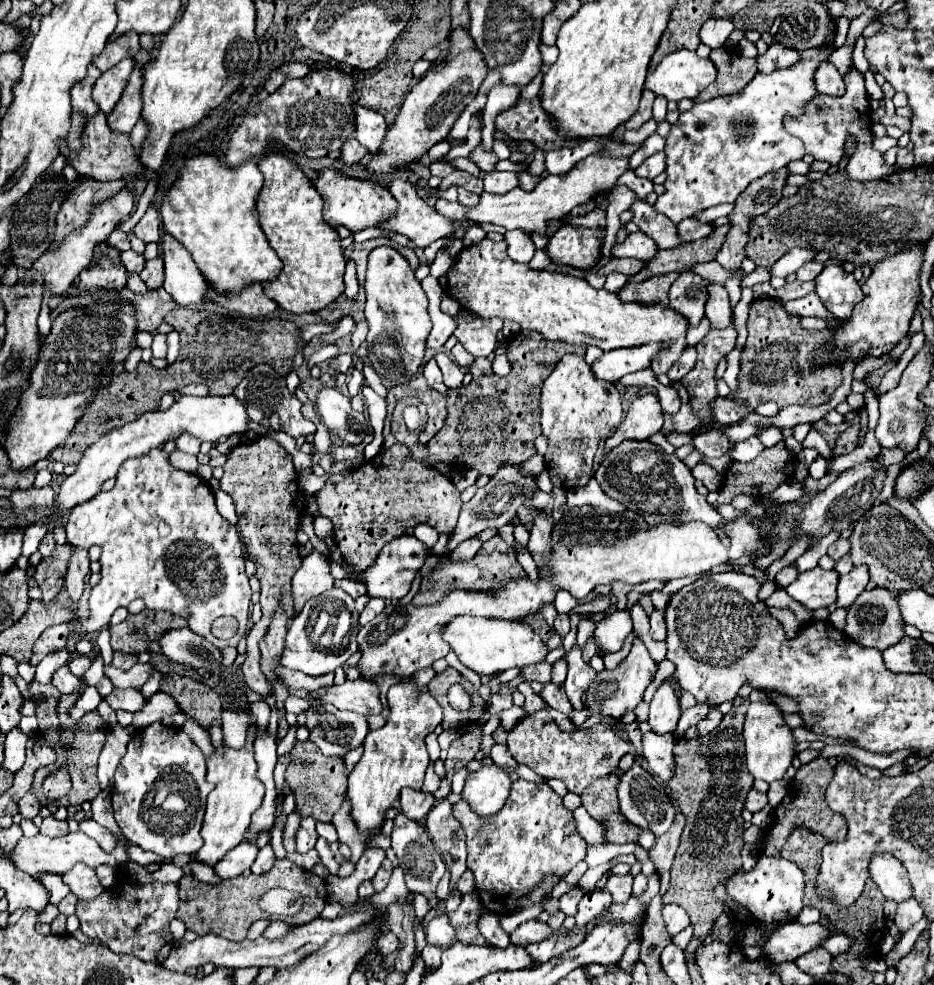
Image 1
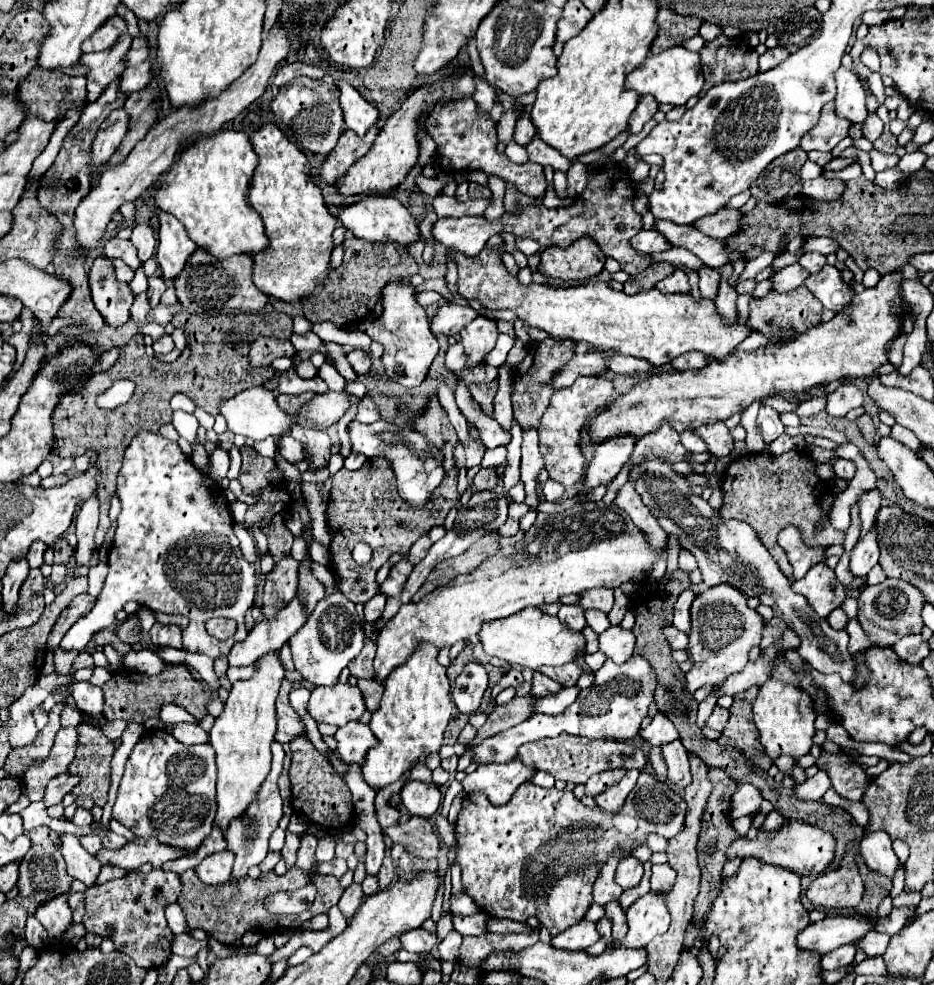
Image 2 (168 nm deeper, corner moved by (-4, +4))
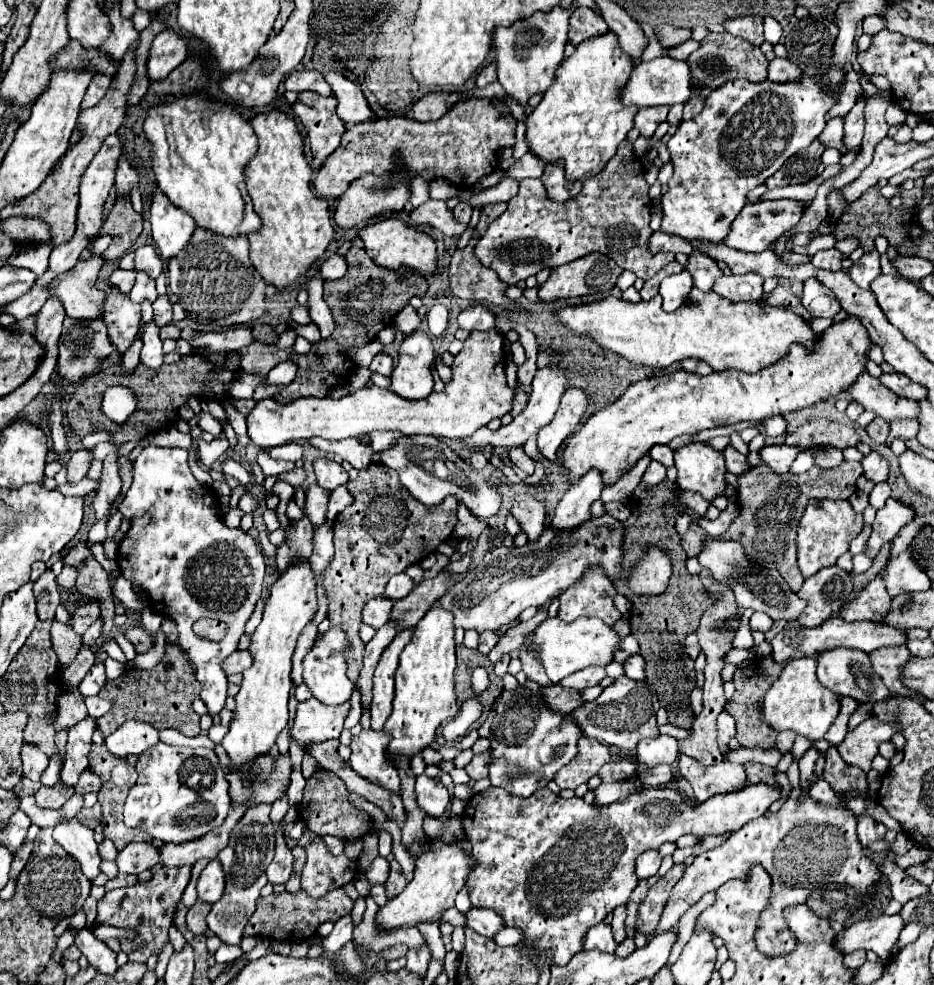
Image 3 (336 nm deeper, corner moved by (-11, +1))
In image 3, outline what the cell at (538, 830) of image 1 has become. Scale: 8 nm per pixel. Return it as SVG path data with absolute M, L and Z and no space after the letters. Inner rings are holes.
M746 785L744 789L738 789L738 791L730 791L730 793L724 793L724 795L714 795L710 797L708 801L700 803L700 805L692 805L688 801L688 797L680 791L674 791L670 787L652 787L652 789L642 789L638 793L634 793L632 797L628 797L626 801L620 801L620 803L612 803L612 805L604 805L604 807L594 807L590 803L586 803L584 799L580 797L572 797L572 799L562 799L560 795L554 795L550 789L540 789L536 791L532 797L528 799L520 799L500 787L488 787L486 791L482 793L476 793L468 803L466 803L466 809L464 809L464 815L462 815L462 827L464 827L464 835L466 839L470 839L470 845L472 845L472 859L474 859L474 867L468 875L468 881L466 885L470 887L470 895L472 895L472 905L474 907L486 907L486 909L492 909L496 911L502 919L504 919L504 925L508 927L520 927L524 931L524 939L534 939L538 943L536 947L536 953L550 947L552 949L552 963L568 963L568 959L572 959L572 955L576 955L576 951L582 951L580 947L580 941L584 939L584 931L588 931L588 927L592 925L598 925L610 911L614 911L618 905L624 905L630 897L630 893L634 891L634 887L638 885L638 877L634 873L634 859L644 853L644 851L658 851L662 843L670 841L674 843L678 837L682 835L696 835L696 837L704 837L704 835L722 835L726 831L738 831L740 827L744 827L746 823L750 823L752 819L758 819L764 815L764 811L776 801L780 799L780 791L776 787L770 787L770 785Z

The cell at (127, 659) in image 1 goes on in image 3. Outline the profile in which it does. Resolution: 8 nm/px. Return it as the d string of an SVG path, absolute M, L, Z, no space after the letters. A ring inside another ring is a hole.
M84 543L74 545L70 551L62 555L64 565L72 565L78 571L76 589L82 595L90 595L100 605L100 619L102 619L102 635L110 637L114 629L114 599L112 589L108 583L108 573L100 567L100 563L94 559L90 549Z

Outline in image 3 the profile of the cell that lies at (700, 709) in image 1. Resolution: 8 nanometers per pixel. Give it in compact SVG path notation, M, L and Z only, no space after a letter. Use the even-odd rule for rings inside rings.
M830 617L818 629L808 629L808 627L802 627L798 621L790 621L772 641L772 647L774 647L772 659L774 659L774 663L782 665L782 663L788 663L788 661L802 659L806 655L816 655L816 653L836 649L836 647L852 647L852 649L860 649L864 653L870 653L878 647L904 645L904 643L906 643L904 631L888 627L888 625L878 625L878 623L872 623L872 621L852 621L852 623L848 623L842 617Z

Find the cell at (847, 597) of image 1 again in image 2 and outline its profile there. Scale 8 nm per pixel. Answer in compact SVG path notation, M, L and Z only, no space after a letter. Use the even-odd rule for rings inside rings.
M871 528L851 550L851 572L853 572L853 576L867 576L867 572L877 562L879 562L877 532L873 532L873 528Z

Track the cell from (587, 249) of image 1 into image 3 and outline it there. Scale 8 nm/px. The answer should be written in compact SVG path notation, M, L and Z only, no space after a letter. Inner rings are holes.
M590 253L586 257L576 259L574 263L566 263L554 267L544 285L540 285L538 297L544 301L552 301L558 297L580 297L590 291L608 291L616 285L622 269L608 259L608 255Z

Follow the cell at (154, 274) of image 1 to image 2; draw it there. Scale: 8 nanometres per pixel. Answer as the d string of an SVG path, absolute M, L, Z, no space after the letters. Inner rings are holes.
M161 276L149 278L149 290L147 290L147 296L149 296L151 308L155 308L155 306L159 304L159 298L161 298L161 294L163 294L165 290L167 290L167 286L165 286L165 280L163 280Z

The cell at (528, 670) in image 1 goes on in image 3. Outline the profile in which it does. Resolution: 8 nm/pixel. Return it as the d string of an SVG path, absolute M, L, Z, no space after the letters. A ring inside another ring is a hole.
M586 667L584 671L576 671L572 675L568 675L566 679L560 681L560 687L562 689L586 689L586 687L592 687L592 685L598 685L602 679L606 677L606 671L604 667Z

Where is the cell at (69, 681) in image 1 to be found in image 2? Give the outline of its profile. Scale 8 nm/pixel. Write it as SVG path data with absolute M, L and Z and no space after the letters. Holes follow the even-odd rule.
M73 682L73 700L81 712L91 716L101 716L103 708L103 690L93 686L91 682Z

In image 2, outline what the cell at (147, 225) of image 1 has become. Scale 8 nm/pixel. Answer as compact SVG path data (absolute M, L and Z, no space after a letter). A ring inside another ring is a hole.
M139 224L133 228L131 242L137 248L139 260L147 262L155 252L155 230L151 230L147 224Z

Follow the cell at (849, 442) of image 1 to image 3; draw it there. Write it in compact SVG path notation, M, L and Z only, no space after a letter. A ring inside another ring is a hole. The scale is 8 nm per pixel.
M876 417L876 419L866 427L866 431L868 431L868 435L870 435L870 439L872 439L874 443L882 445L882 443L886 441L888 433L890 433L890 425L888 425L884 419Z

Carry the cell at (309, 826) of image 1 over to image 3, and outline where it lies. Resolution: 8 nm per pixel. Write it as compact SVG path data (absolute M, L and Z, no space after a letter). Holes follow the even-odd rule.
M322 839L312 841L306 849L306 865L302 869L302 889L308 891L314 899L326 895L328 891L350 883L358 875L356 861L348 859L346 855L332 855L328 853Z

